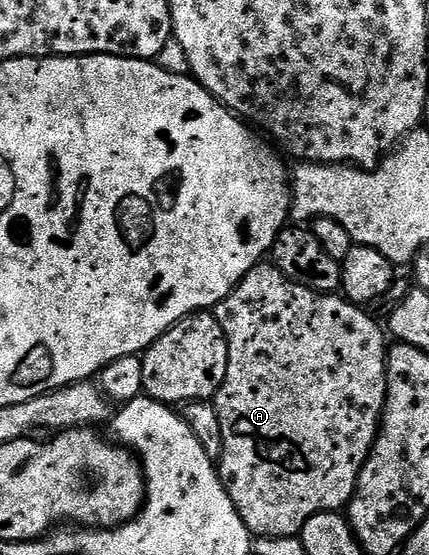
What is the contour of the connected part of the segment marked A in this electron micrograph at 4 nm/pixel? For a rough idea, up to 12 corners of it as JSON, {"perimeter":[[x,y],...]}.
{"perimeter":[[253,266],[213,312],[256,538],[346,510],[387,402],[366,308]]}

